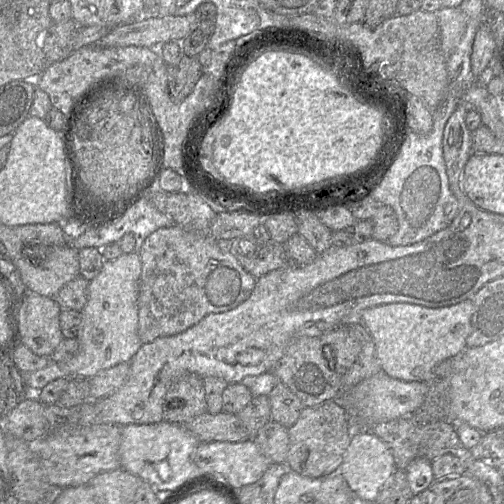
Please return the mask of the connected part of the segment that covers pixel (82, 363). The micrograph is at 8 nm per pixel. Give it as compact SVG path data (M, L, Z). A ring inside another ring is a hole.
M137 252L122 253L118 258L105 261L100 273L89 281L88 299L82 309L82 322L77 340L77 354L65 362L51 362L43 369L28 374L31 393L37 393L58 378L90 379L99 372L120 363L129 363L142 346L138 334L138 297L142 263Z

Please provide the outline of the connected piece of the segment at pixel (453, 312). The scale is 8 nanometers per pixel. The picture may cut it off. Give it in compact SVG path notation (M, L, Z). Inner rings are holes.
M472 299L442 308L396 302L365 309L362 323L372 336L379 364L386 375L405 382L428 382L439 363L467 347L474 311Z

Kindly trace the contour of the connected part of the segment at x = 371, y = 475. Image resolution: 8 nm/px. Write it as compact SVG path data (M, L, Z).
M359 431L352 436L338 473L343 477L353 496L374 503L396 469L389 447L370 431Z

